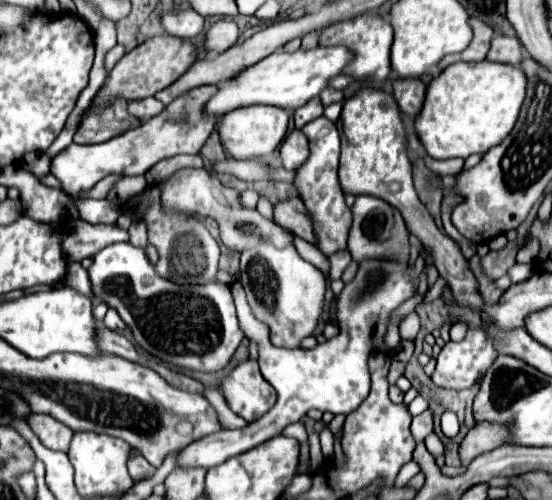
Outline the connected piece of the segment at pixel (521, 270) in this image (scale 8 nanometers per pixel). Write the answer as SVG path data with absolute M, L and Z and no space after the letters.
M514 264L510 270L508 270L508 276L512 278L512 282L522 282L522 280L528 280L530 276L534 274L534 266L532 264Z

